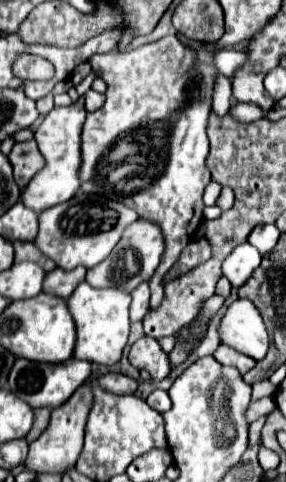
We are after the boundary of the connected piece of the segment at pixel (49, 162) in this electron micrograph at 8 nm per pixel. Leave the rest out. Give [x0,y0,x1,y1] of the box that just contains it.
[21,98,87,212]

